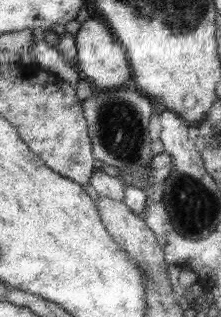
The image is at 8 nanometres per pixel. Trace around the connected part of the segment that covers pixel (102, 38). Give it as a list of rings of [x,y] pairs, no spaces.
[[[87,18],[82,23],[73,36],[75,42],[75,61],[82,74],[91,80],[94,89],[118,89],[126,80],[128,80],[128,63],[124,56],[124,49],[114,42],[114,38],[106,32],[106,28],[96,20],[96,18]]]

